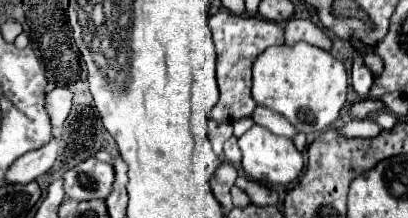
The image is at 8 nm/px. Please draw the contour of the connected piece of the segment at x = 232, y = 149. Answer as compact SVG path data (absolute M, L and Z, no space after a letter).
M230 137L226 143L224 143L224 157L228 163L232 163L234 167L240 169L240 161L242 161L242 155L240 155L240 149L238 149L238 139L236 137Z

